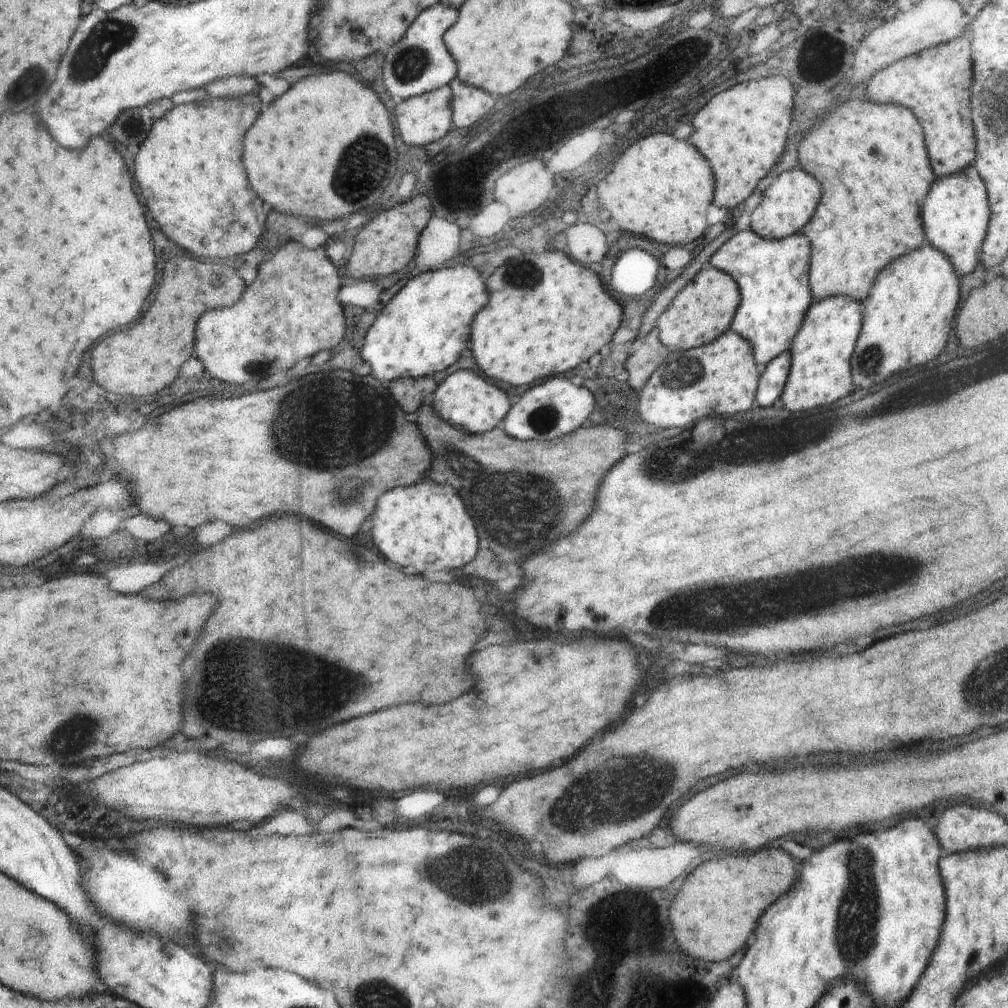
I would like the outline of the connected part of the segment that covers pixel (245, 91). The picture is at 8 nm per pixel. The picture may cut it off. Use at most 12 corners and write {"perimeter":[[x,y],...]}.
{"perimeter":[[222,77],[204,85],[208,97],[231,99],[257,94],[256,78]]}

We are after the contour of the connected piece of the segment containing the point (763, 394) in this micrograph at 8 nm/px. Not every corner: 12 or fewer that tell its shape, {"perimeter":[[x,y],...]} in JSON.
{"perimeter":[[791,352],[773,358],[760,371],[755,399],[772,406],[783,393]]}

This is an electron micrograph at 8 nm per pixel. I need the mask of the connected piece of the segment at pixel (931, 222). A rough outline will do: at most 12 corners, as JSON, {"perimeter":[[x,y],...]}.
{"perimeter":[[972,164],[937,177],[926,241],[959,277],[980,260],[988,193]]}

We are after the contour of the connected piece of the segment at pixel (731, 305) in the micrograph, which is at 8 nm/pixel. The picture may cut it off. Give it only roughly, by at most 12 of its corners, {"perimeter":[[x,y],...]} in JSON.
{"perimeter":[[705,265],[659,314],[672,351],[710,344],[730,329],[741,292]]}

